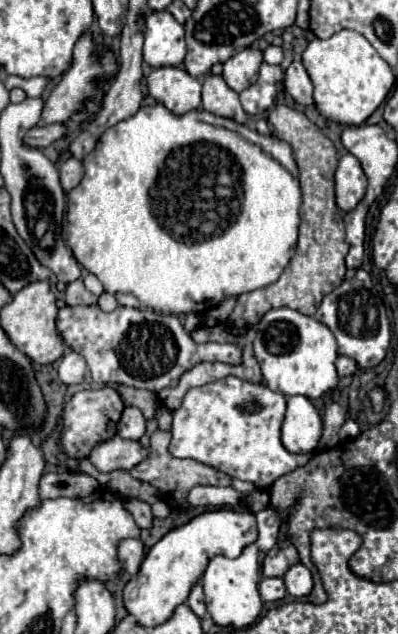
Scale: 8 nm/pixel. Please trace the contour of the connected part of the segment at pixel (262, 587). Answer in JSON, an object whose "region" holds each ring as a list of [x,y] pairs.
{"region":[[[261,578],[259,582],[259,594],[263,602],[277,602],[285,598],[285,584],[283,578]]]}

